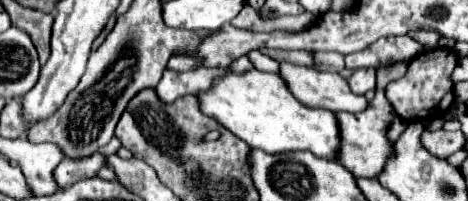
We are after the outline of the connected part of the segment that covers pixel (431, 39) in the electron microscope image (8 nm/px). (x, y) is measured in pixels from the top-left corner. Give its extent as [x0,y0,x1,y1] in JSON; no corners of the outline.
[408,30,442,48]

